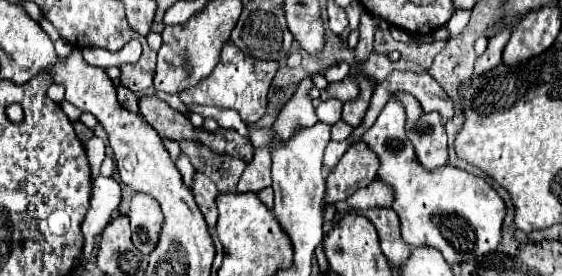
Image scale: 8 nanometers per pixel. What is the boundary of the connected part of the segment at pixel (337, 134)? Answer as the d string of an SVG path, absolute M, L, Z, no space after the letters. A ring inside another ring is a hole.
M340 120L331 127L331 139L334 141L343 141L349 137L352 130L353 127Z

